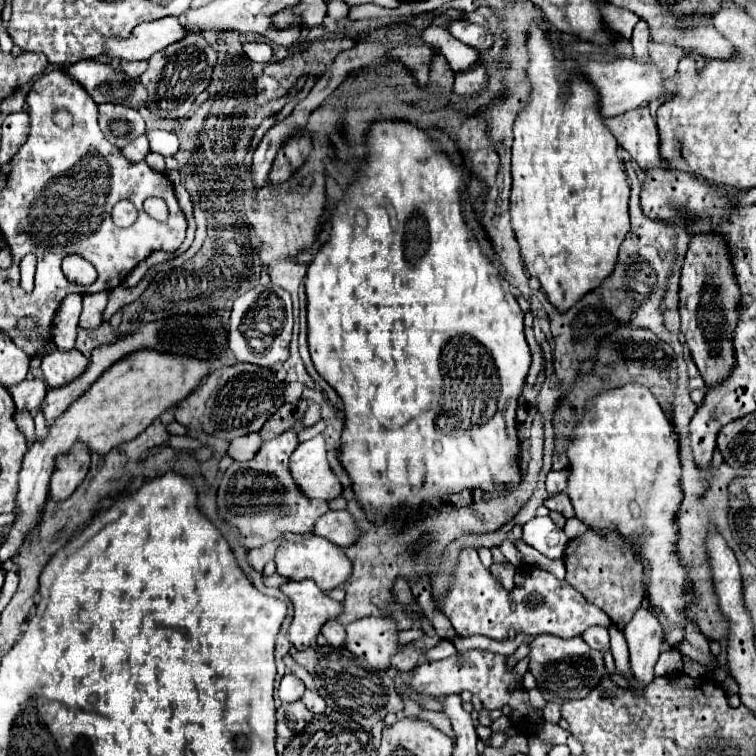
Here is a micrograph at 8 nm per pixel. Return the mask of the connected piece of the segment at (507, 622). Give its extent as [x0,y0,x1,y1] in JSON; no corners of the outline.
[442,549,612,641]

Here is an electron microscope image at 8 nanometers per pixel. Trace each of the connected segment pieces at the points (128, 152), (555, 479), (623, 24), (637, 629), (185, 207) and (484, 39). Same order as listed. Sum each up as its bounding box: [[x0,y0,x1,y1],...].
[[120,135,150,163],[546,469,568,495],[602,3,640,39],[624,607,662,691],[176,185,192,219],[448,19,494,51]]

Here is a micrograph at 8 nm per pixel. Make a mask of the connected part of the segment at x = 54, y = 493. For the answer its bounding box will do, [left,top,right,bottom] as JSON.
[50,443,90,501]

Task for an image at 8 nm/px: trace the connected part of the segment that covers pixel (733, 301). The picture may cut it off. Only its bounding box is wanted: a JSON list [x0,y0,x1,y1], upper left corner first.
[680,233,740,387]

